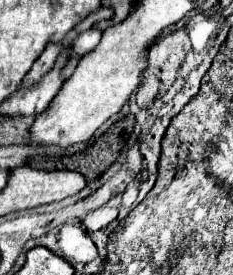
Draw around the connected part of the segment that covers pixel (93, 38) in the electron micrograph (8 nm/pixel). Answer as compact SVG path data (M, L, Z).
M88 29L88 31L80 33L80 37L78 37L80 41L76 39L76 45L78 45L78 55L86 55L88 51L92 51L92 49L98 45L100 35L102 35L102 31L98 31L98 29Z

